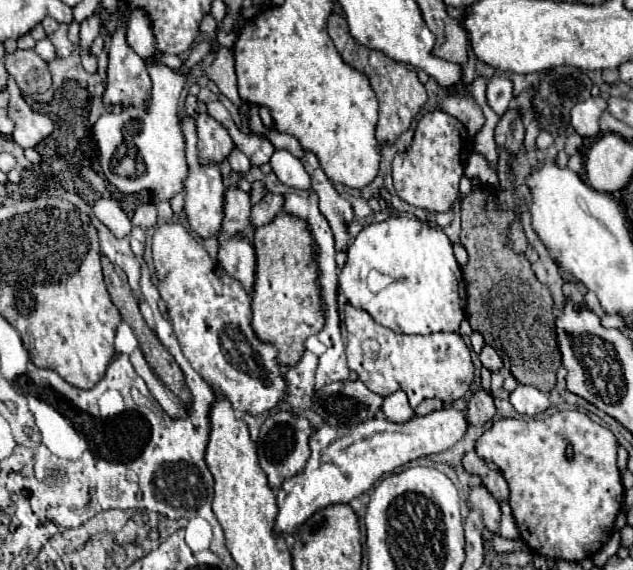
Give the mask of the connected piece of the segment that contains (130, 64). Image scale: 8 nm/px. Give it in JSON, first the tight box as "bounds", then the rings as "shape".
{"bounds":[103,23,151,107],"shape":[[[127,23],[119,25],[111,37],[103,105],[145,107],[149,103],[151,79],[145,61],[125,43],[125,31]]]}

